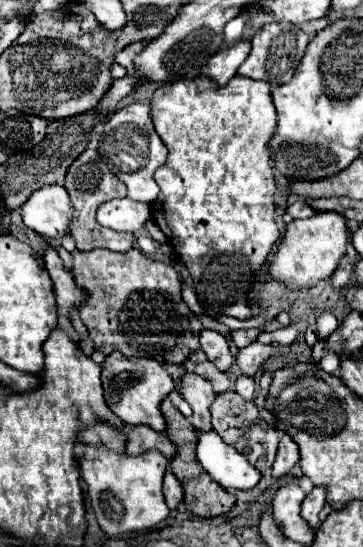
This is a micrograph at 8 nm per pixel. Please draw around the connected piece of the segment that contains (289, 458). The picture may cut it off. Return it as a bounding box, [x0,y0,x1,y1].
[272,433,300,477]

